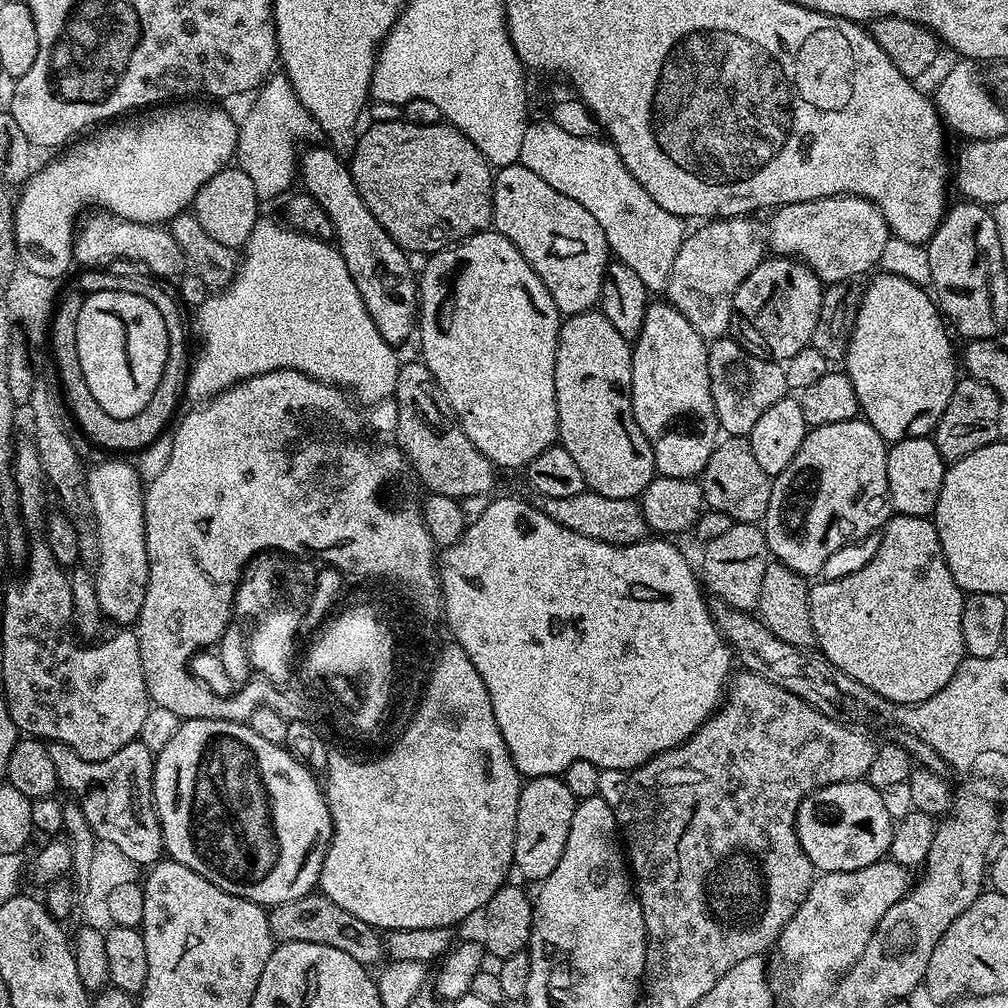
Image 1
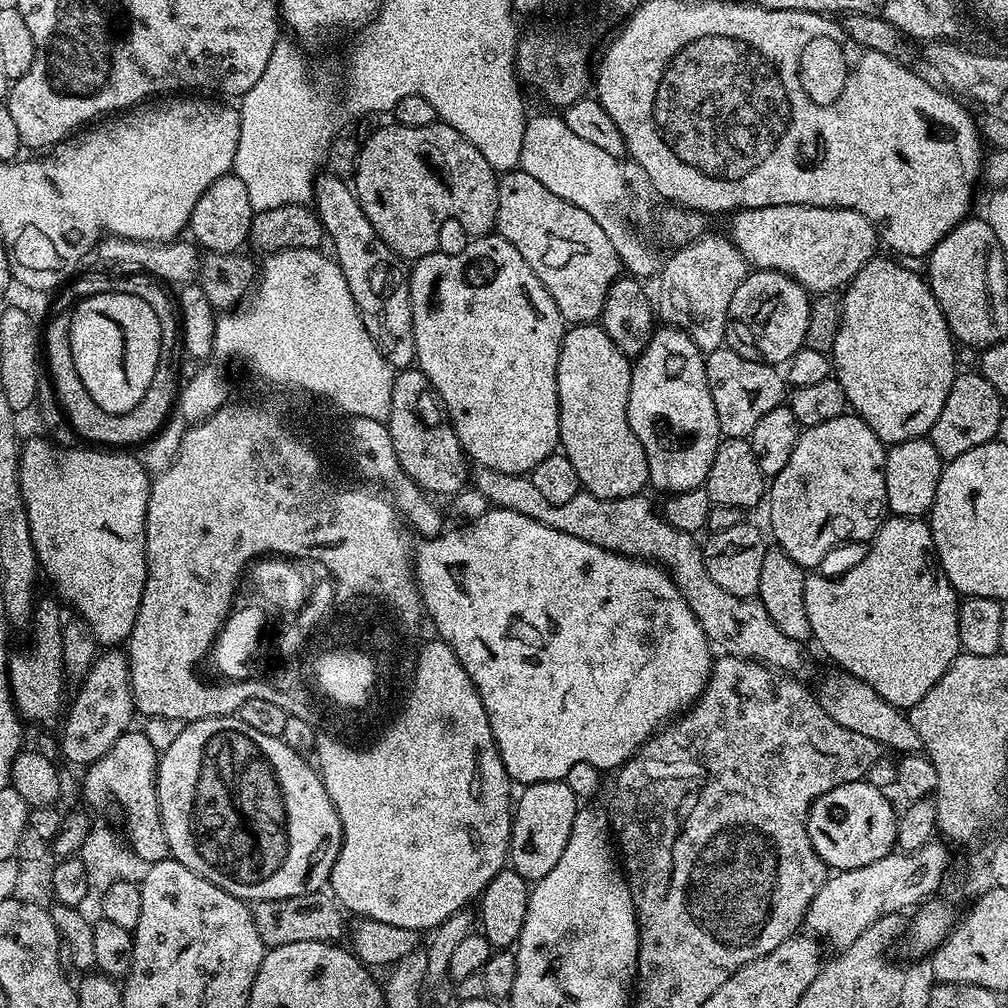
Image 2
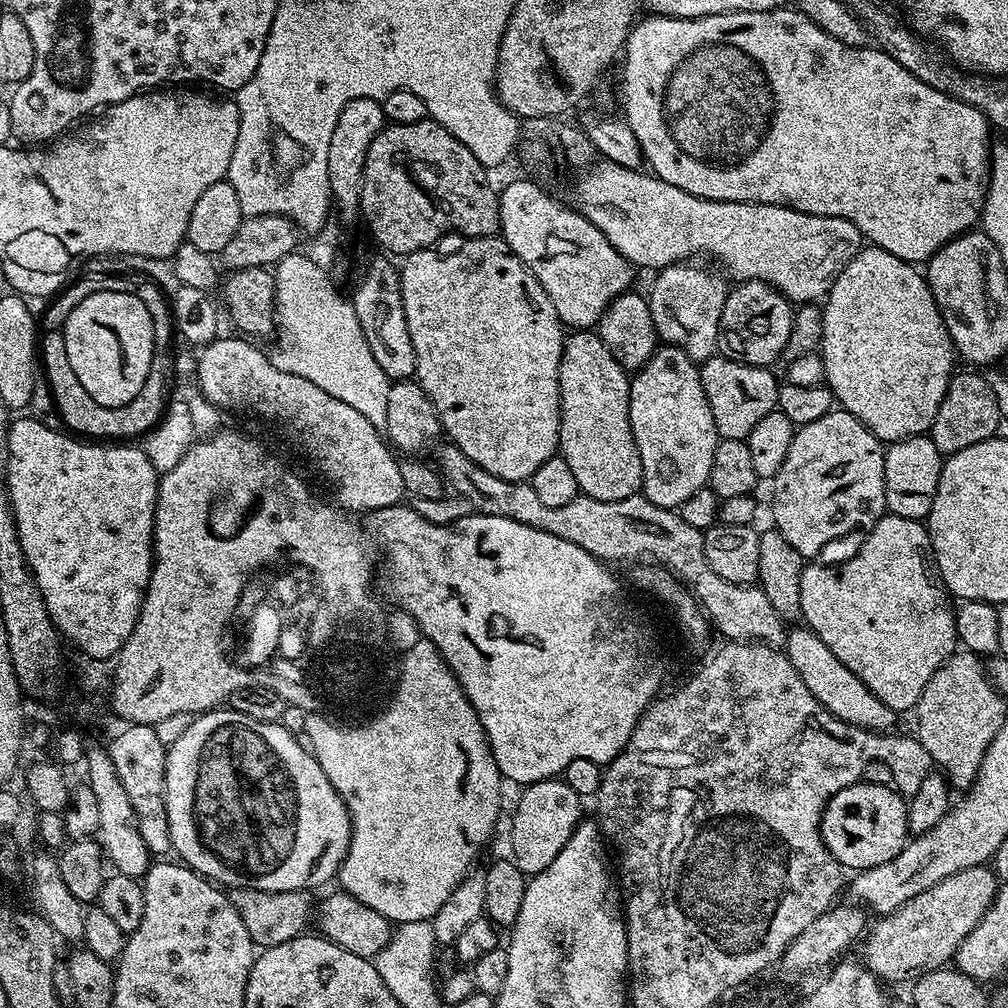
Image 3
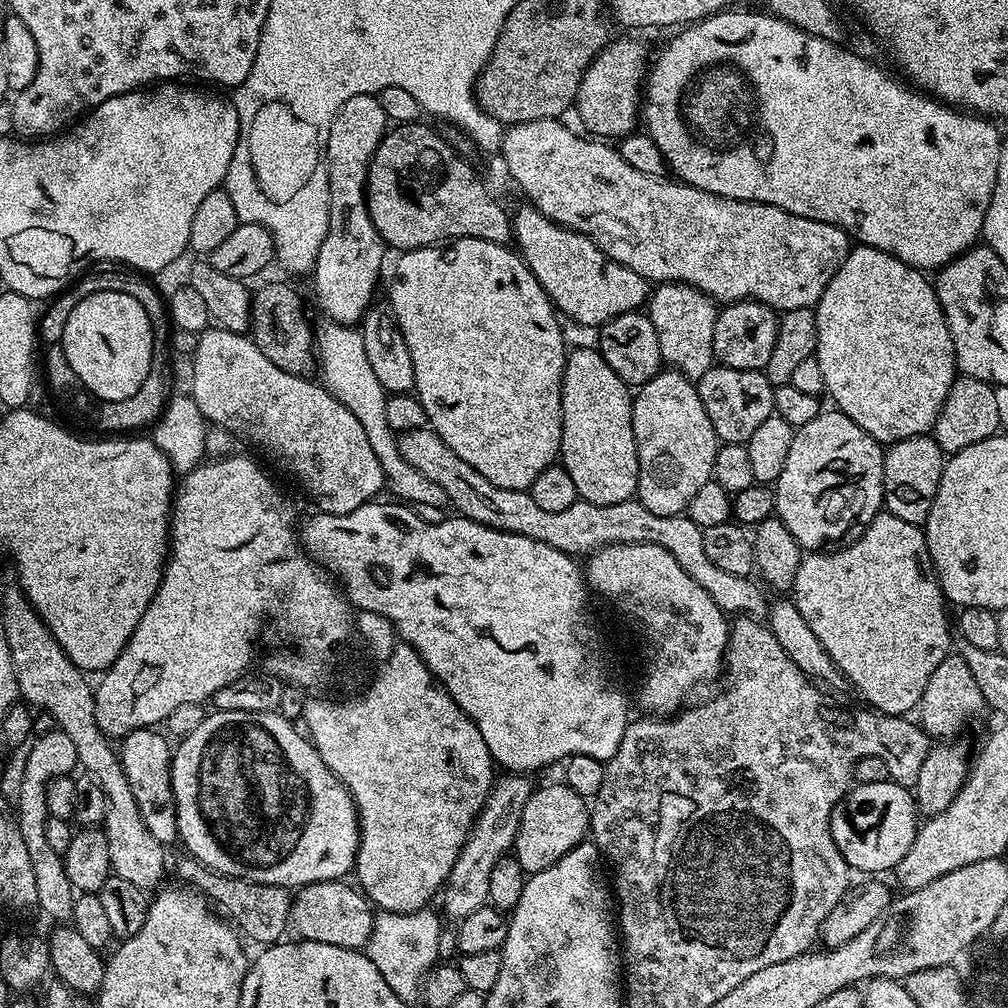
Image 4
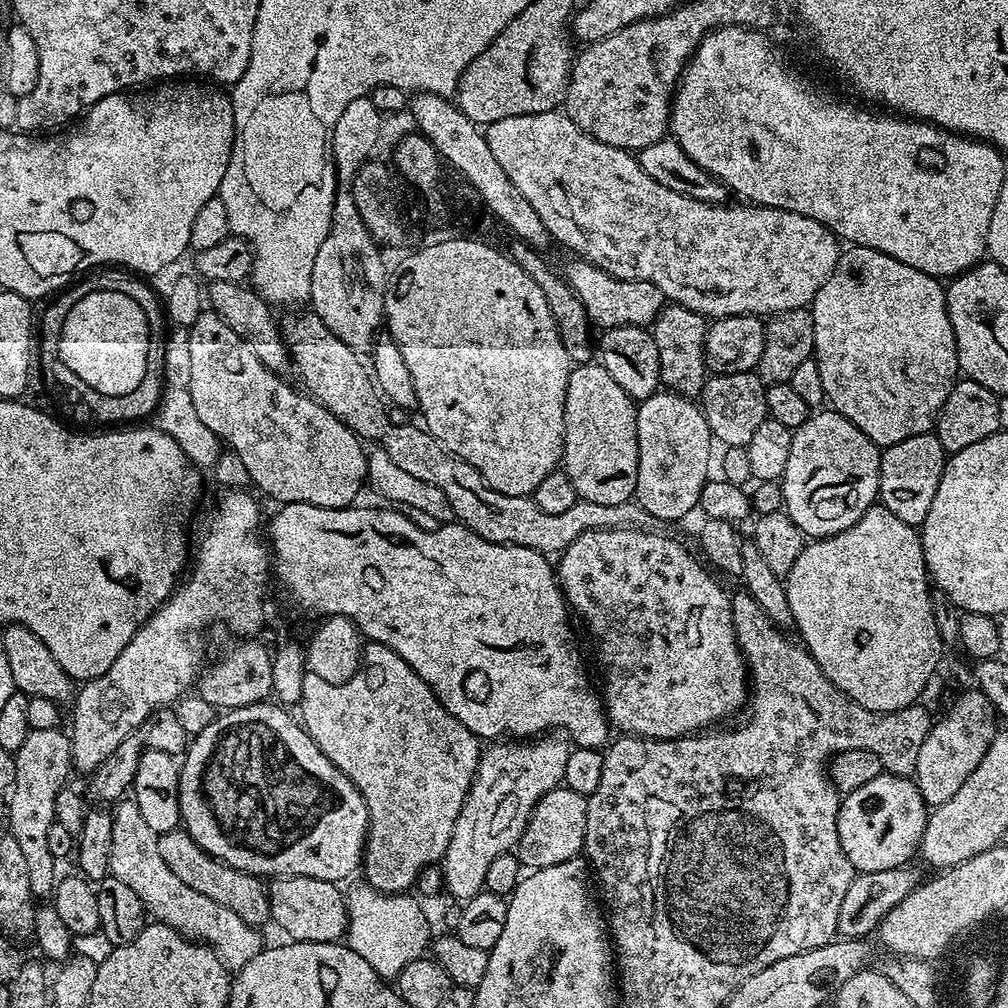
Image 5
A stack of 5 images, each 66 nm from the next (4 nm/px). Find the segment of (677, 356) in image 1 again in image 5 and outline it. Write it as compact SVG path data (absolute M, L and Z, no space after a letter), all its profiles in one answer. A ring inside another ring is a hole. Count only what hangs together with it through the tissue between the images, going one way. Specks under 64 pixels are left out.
M661 390L639 401L638 422L638 482L635 503L645 508L653 521L680 520L687 512L696 512L702 486L710 479L708 467L713 467L714 437L699 403L677 392Z

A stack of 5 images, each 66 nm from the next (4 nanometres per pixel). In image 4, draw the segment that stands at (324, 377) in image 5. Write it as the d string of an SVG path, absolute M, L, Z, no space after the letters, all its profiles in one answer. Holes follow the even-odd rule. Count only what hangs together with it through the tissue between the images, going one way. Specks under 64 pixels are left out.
M264 284L255 289L252 297L251 339L282 370L295 376L311 377L312 367L317 367L314 355L314 324L304 317L304 304L300 296L288 284ZM417 426L399 433L398 447L402 458L406 458L414 470L426 474L430 482L442 486L449 505L467 520L494 530L522 534L526 538L546 542L546 546L554 546L554 550L562 550L573 558L591 554L608 544L657 544L678 558L678 564L690 574L690 578L694 578L694 582L702 586L702 590L706 590L706 594L710 594L710 598L714 598L714 602L718 602L726 614L747 614L757 618L765 615L766 600L764 604L761 585L755 579L730 574L714 566L714 562L706 558L706 550L702 546L704 529L699 528L686 514L653 514L635 498L613 504L591 504L579 499L566 510L541 510L527 490L506 490L486 482L486 478L482 478L482 474L478 474L470 462L462 462L462 458L458 458L458 454L454 454L454 450L450 450L450 446L446 446L446 442L442 442L431 427Z

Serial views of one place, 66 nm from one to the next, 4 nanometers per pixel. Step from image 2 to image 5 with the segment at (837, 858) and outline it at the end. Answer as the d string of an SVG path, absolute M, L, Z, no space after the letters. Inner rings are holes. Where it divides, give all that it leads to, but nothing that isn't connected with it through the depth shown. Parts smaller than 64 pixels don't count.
M882 774L874 782L847 793L840 801L836 825L842 850L853 869L861 873L905 867L911 861L908 859L917 855L929 811L929 805L907 776Z

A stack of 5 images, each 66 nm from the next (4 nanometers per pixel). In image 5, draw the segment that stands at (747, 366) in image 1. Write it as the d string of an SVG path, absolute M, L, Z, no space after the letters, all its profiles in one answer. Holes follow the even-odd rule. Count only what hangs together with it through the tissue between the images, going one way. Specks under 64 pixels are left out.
M755 371L738 374L709 375L700 391L698 403L713 437L721 440L721 445L729 448L747 448L750 438L758 431L758 426L769 419L766 406L768 389Z

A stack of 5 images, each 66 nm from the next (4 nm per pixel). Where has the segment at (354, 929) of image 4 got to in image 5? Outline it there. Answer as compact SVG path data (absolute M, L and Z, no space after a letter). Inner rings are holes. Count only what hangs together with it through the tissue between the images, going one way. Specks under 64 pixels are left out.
M281 876L268 884L268 897L272 903L271 923L277 924L285 932L287 939L292 942L322 942L335 944L345 939L348 931L348 902L345 893L340 892L339 883L310 878L309 876Z

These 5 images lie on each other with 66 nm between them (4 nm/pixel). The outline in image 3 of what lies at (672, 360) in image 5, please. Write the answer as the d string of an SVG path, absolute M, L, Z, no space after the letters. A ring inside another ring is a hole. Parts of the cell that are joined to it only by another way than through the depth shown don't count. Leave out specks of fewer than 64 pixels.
M681 262L659 269L652 289L646 292L646 299L657 337L665 345L680 348L692 360L703 362L717 355L722 306L726 306L730 284L723 275L720 277L718 273L699 268L696 264L699 263Z

